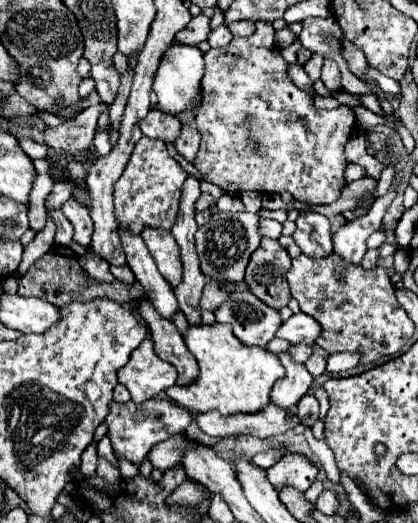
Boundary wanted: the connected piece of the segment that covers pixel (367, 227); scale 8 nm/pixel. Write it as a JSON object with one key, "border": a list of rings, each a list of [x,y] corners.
{"border":[[[393,180],[389,192],[381,198],[377,198],[369,210],[367,216],[361,216],[353,222],[347,222],[345,226],[341,226],[335,234],[333,234],[333,246],[335,246],[335,254],[339,254],[343,260],[359,266],[367,246],[365,240],[381,228],[381,218],[385,214],[385,210],[389,208],[389,204],[395,200],[397,196],[397,180]]]}

